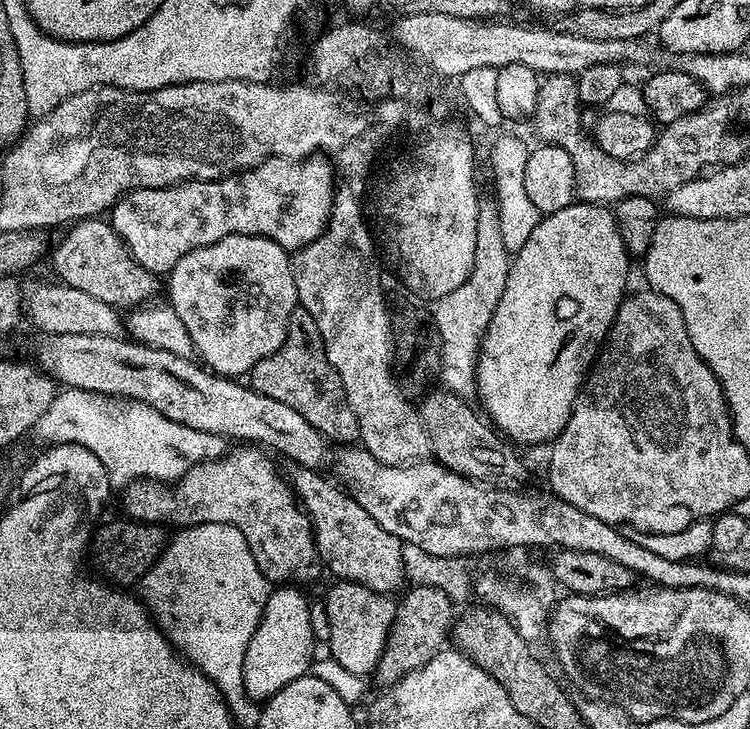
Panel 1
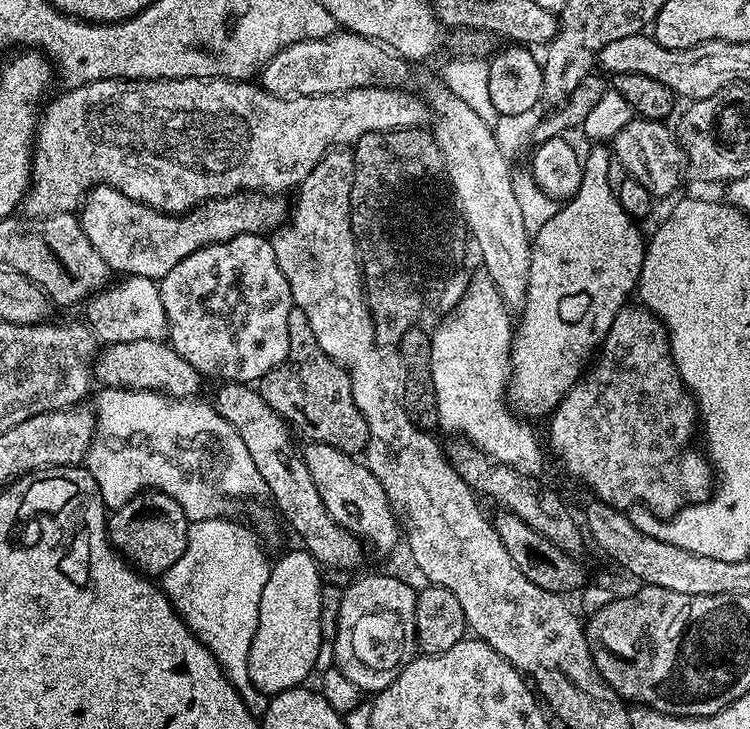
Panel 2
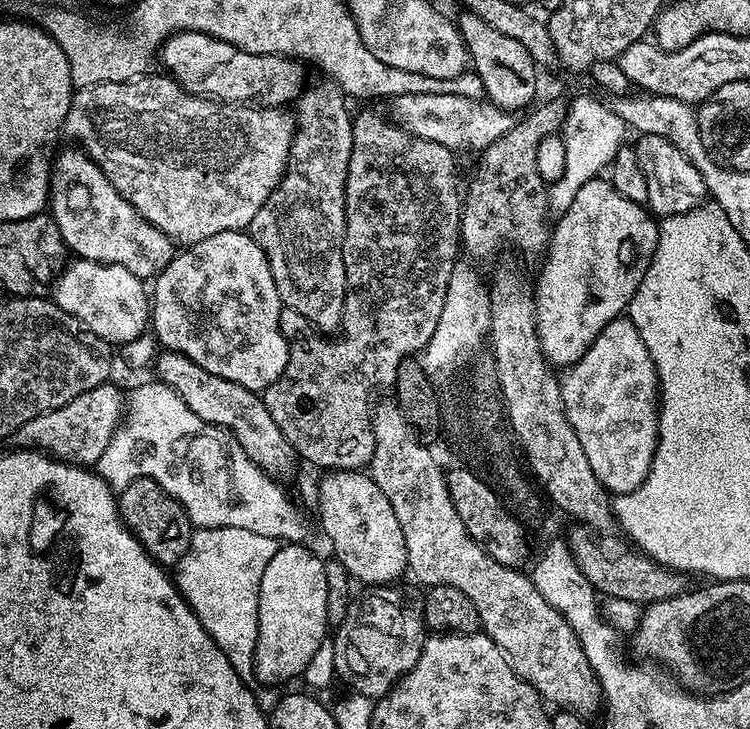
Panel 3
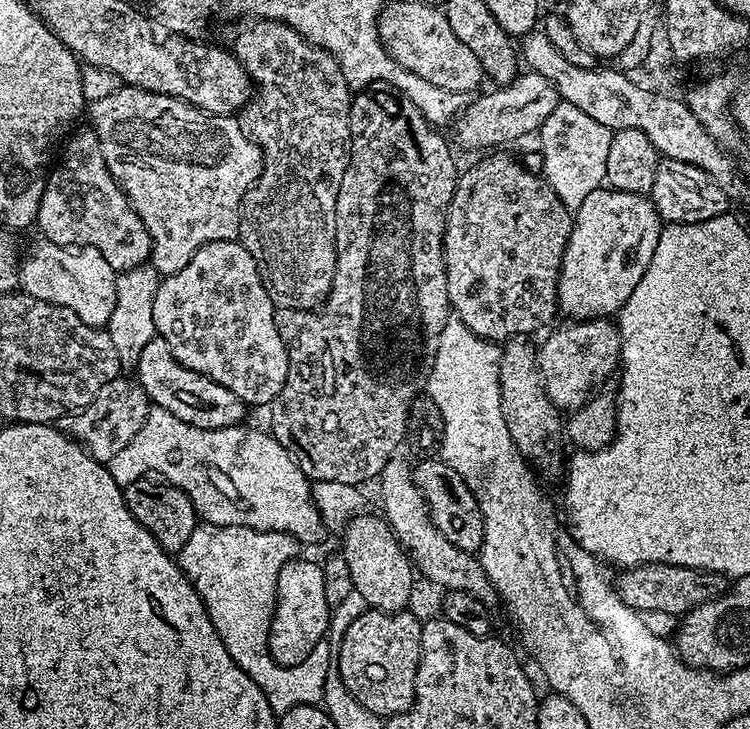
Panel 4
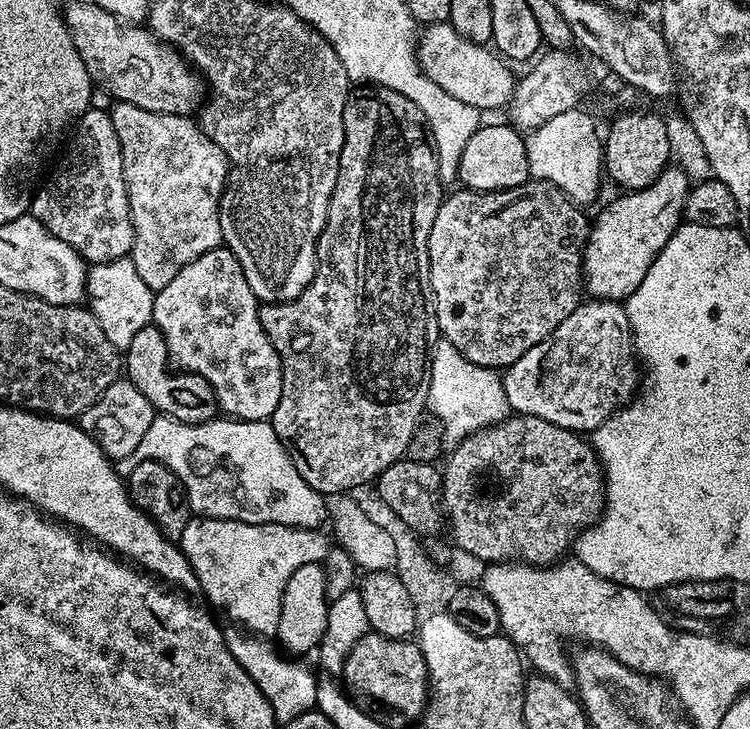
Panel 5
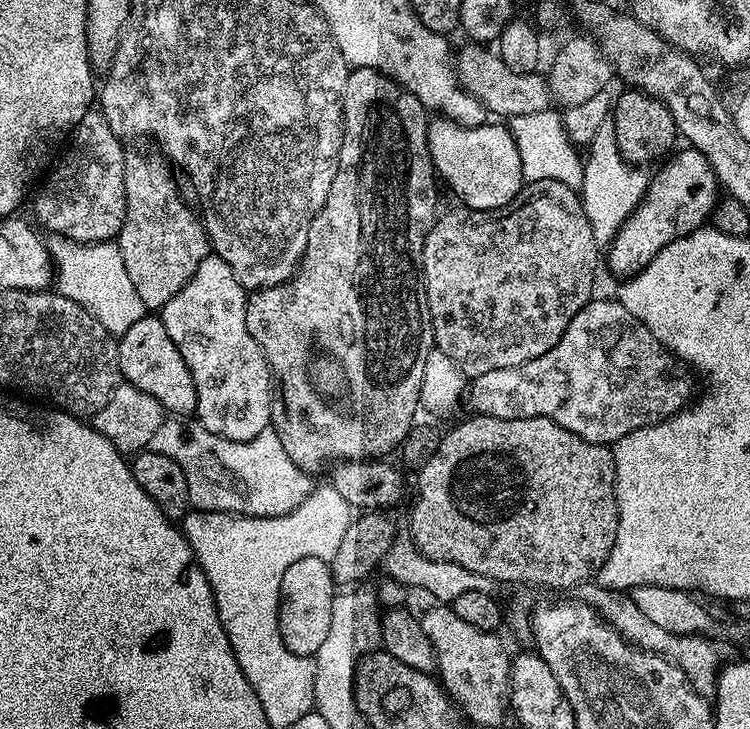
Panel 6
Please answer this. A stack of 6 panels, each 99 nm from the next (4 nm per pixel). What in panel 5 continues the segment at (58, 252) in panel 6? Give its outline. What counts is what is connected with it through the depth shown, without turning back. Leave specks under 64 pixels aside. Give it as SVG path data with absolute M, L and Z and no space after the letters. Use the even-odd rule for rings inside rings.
M128 256L92 264L88 268L86 296L90 301L91 314L98 322L98 326L102 326L102 334L106 334L106 338L110 338L110 342L118 350L127 350L138 330L152 323L153 295L150 286L142 282L138 269Z

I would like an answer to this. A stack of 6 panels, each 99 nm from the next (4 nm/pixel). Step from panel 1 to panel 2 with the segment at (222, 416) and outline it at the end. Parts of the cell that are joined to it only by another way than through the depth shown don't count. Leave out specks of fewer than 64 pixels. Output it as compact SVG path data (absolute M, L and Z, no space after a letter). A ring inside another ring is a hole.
M154 339L107 345L94 362L94 376L105 387L162 392L171 399L189 399L197 395L202 383L200 373L169 343ZM312 440L308 444L306 450L301 451L301 456L330 518L334 518L338 526L351 532L367 547L369 544L380 552L390 551L399 540L401 543L402 528L401 525L400 528L396 525L396 516L392 513L393 501L389 499L385 488L367 465L363 461L358 462L359 459L351 453L340 451L325 443Z

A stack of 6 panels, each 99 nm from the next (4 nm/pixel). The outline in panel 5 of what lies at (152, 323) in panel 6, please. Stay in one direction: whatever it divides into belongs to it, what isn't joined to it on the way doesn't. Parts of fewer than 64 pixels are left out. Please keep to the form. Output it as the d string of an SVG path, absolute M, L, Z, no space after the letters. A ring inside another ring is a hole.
M153 323L138 330L138 334L122 356L122 368L126 373L126 379L134 386L138 386L142 394L146 394L146 398L157 413L173 416L174 419L187 424L204 424L207 420L217 419L216 389L210 386L210 382L206 382L206 378L195 376L193 372L183 370L171 372L168 364L170 365L168 347Z

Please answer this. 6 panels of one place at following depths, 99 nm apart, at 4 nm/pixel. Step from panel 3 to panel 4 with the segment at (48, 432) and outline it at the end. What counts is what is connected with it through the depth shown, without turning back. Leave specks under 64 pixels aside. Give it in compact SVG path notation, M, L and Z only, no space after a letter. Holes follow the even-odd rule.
M117 378L112 380L85 408L66 415L58 422L60 431L71 436L80 447L85 448L94 459L107 462L121 450L126 450L127 444L142 430L142 422L146 422L150 401L142 386L135 379Z

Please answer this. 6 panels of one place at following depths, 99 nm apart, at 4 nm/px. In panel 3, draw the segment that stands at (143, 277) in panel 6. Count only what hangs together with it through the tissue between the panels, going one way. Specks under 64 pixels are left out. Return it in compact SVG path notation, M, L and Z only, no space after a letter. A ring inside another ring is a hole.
M167 74L152 75L137 76L131 82L106 82L98 86L76 88L72 93L70 110L66 114L63 135L67 139L69 136L72 139L69 141L75 142L83 149L84 153L101 168L102 174L106 174L106 178L110 178L114 190L118 190L118 194L122 194L122 198L126 198L126 202L130 202L130 206L134 206L134 210L138 210L138 214L142 214L142 218L146 218L154 227L162 230L162 234L166 234L177 245L197 244L214 234L239 232L247 229L251 225L254 214L258 214L258 210L264 205L266 198L270 198L270 194L279 186L280 179L284 177L284 171L288 168L290 146L296 136L296 122L293 113L283 107L266 108L247 104L226 104L206 96L195 96L187 92L182 85L176 83Z

